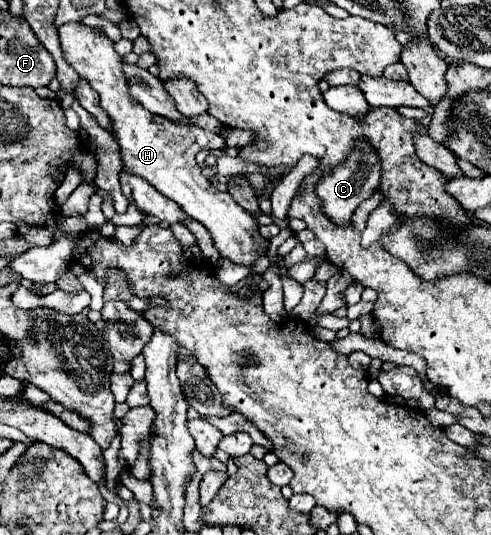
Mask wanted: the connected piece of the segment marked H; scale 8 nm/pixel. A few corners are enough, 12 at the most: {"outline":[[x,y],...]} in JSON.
{"outline":[[82,23],[58,33],[98,91],[122,171],[142,177],[252,267],[268,239],[196,155],[224,137],[128,95],[122,57]]}

